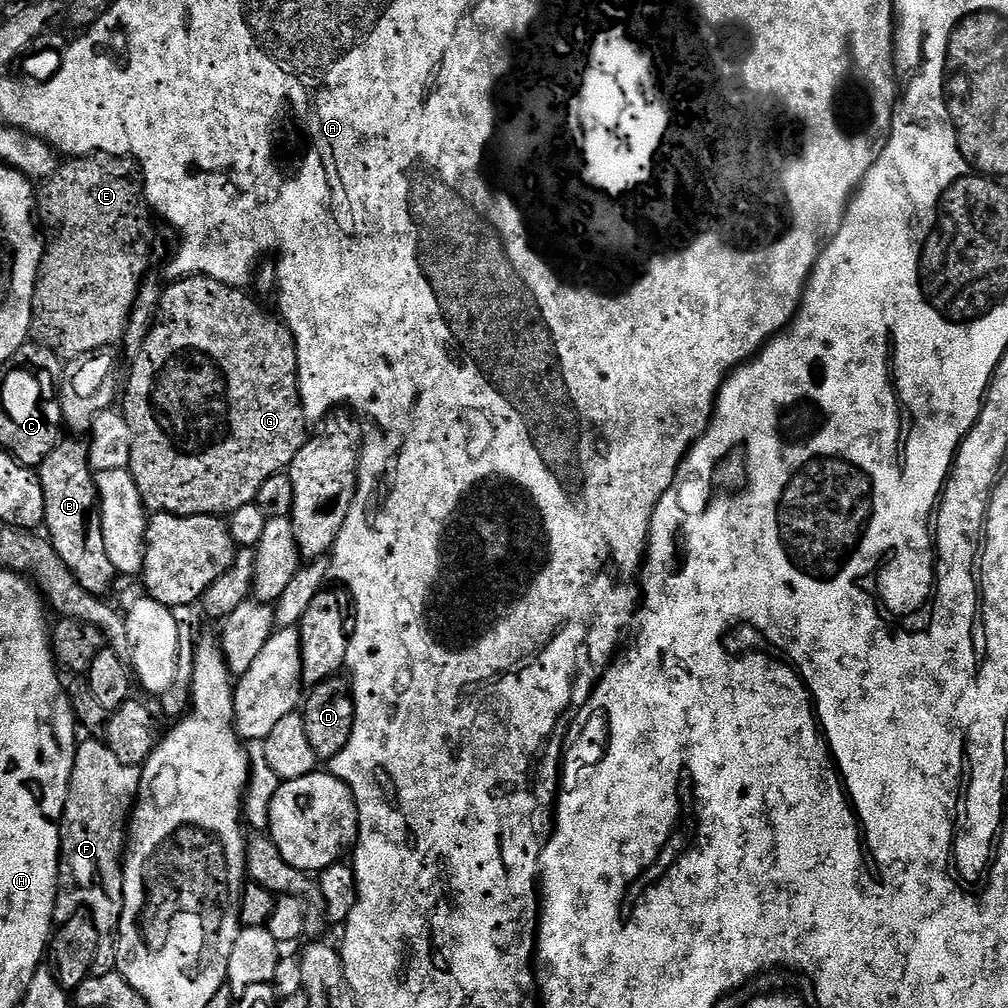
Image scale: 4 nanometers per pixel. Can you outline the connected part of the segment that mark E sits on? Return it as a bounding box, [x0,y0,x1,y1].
[32,154,152,358]

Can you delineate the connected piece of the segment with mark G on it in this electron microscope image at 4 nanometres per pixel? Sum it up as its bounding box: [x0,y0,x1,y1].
[122,275,310,516]

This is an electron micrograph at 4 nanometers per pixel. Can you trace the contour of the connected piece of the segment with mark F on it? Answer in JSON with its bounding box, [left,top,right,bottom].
[56,739,141,976]

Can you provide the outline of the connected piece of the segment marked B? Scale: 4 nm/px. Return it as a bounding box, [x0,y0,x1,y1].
[38,439,118,597]

